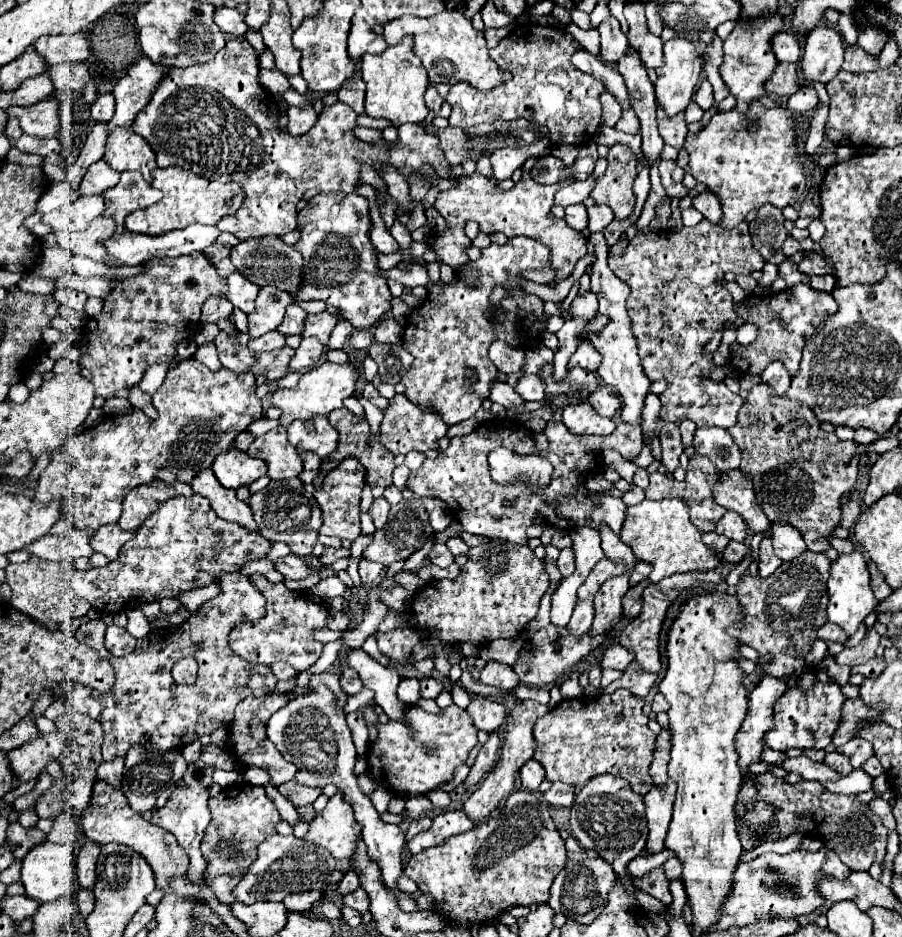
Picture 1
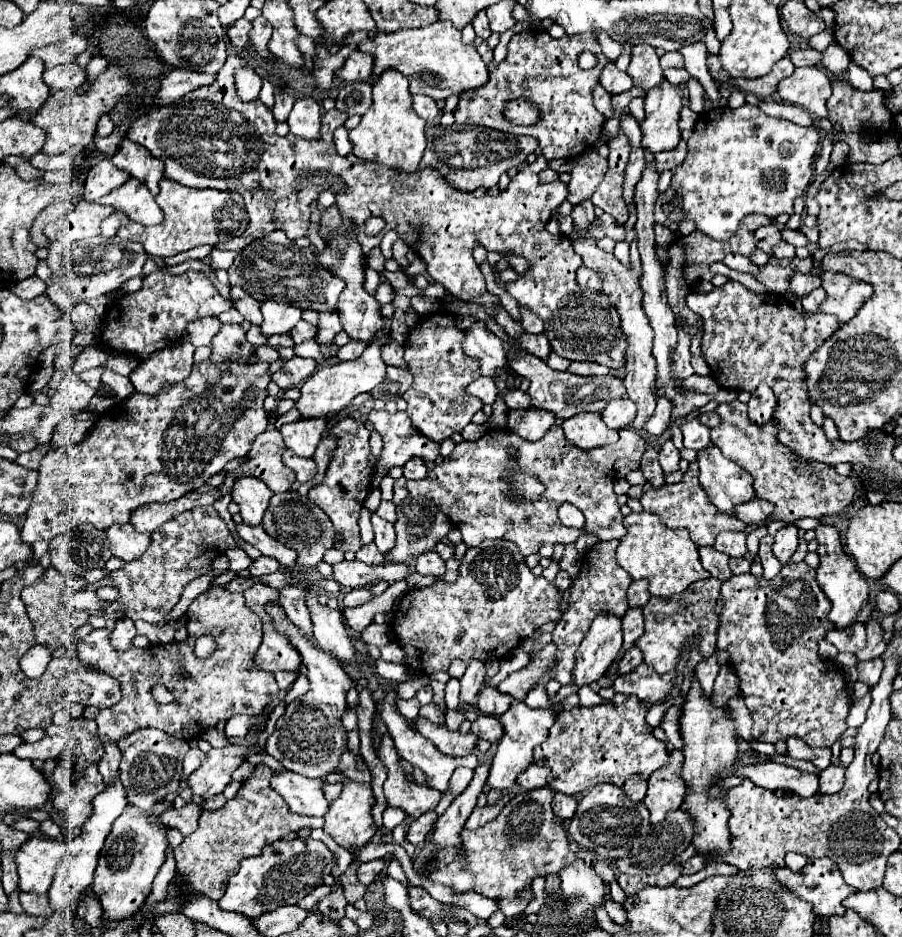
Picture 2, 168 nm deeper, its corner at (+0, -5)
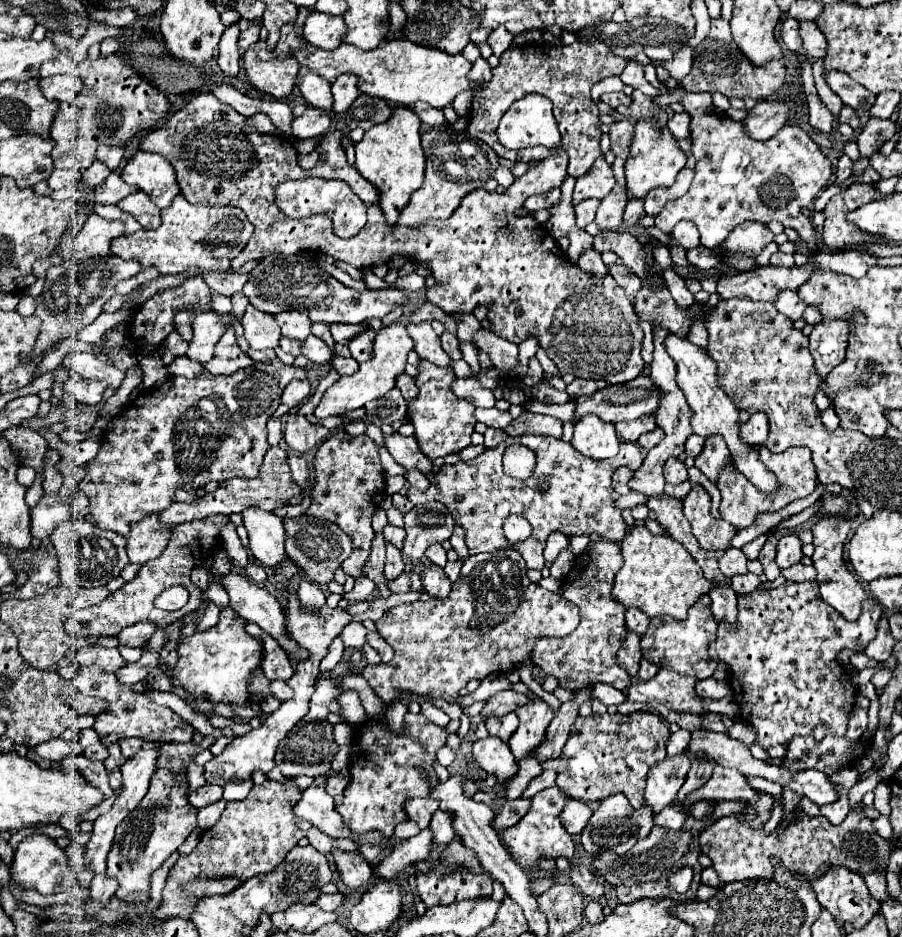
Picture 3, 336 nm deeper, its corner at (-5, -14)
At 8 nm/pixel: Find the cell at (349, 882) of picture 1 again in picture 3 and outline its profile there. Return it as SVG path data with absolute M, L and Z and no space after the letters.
M429 828L421 830L421 834L401 840L395 850L377 866L377 874L385 880L393 880L395 874L403 868L407 868L411 862L425 860L431 854L433 848L433 832Z

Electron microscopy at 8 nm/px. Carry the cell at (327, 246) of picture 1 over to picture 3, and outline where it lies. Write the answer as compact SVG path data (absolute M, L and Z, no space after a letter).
M365 330L363 334L359 334L359 338L353 338L347 346L351 356L357 362L367 362L371 358L371 350L373 350L373 338L375 338L375 330Z

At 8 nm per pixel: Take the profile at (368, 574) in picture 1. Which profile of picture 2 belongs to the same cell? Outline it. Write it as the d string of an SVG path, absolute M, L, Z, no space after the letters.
M374 543L364 545L360 551L356 551L356 559L358 559L358 561L362 561L362 563L368 563L368 565L384 563L384 555L376 549L376 545L374 545Z

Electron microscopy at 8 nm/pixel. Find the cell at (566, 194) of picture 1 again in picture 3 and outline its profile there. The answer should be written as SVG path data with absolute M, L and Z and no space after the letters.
M601 156L595 160L595 164L591 166L591 170L587 174L577 178L575 192L573 192L573 204L587 200L587 198L599 198L601 200L611 192L613 184L615 184L615 180L613 180L611 166Z

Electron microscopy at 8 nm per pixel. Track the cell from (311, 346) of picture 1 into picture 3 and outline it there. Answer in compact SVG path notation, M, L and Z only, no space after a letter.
M303 380L303 382L291 382L291 386L287 386L287 390L283 392L281 404L279 404L279 408L275 410L273 418L281 418L281 416L283 416L283 414L287 414L291 408L301 406L301 404L303 404L303 400L307 400L309 392L311 392L309 380Z

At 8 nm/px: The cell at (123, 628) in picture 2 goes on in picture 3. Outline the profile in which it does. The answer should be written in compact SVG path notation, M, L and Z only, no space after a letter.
M141 620L133 626L127 626L123 628L117 638L119 638L119 646L133 646L133 648L141 648L149 642L149 638L153 636L153 632L157 630L157 624L155 622L149 622L149 620Z

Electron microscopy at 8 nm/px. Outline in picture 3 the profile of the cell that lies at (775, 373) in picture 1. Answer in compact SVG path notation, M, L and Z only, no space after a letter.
M753 414L741 428L739 428L739 438L749 444L749 446L759 446L765 444L767 438L767 418L763 414Z

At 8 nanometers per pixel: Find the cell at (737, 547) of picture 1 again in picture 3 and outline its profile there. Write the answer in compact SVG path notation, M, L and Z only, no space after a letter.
M747 572L747 574L743 574L743 576L733 576L733 578L731 578L731 588L735 590L737 596L753 592L759 584L761 584L759 576L755 576L755 574L751 574L751 572Z

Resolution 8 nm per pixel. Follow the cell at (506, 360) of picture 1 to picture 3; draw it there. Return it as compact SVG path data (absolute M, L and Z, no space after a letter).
M455 312L453 316L455 316L455 320L457 320L459 340L467 340L467 342L469 342L469 340L473 338L473 334L477 334L479 328L481 328L479 320L477 320L473 314L459 314L459 312Z

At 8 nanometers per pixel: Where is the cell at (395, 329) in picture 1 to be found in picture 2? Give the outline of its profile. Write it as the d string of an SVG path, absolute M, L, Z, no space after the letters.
M388 339L382 345L382 359L384 359L386 365L404 367L406 365L406 361L404 361L404 347L400 343L396 343L394 339Z

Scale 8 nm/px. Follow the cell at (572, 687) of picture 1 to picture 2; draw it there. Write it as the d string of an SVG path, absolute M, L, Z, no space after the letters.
M616 539L614 541L598 541L588 551L588 555L584 555L578 579L576 579L574 587L570 589L570 603L568 603L566 615L560 617L560 621L554 629L554 643L558 645L558 665L554 667L554 679L560 681L562 685L570 685L574 681L572 679L572 671L576 665L574 653L576 653L578 645L582 643L596 613L608 611L622 617L628 609L626 591L628 591L628 585L632 583L632 577L626 571L622 571L622 567L616 563L616 547L618 547Z

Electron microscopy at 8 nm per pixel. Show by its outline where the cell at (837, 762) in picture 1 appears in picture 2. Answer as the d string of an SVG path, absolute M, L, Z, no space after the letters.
M830 765L828 769L820 771L820 793L838 793L844 785L844 767L842 765Z

